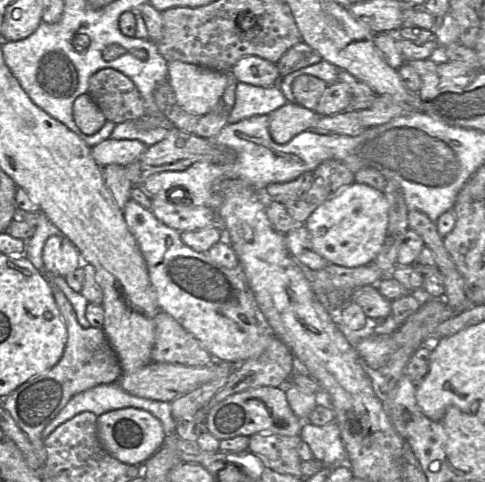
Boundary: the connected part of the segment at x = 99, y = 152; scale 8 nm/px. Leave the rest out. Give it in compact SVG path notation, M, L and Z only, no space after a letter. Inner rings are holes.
M108 138L91 148L91 154L100 167L110 164L127 166L145 152L147 146L139 140Z

